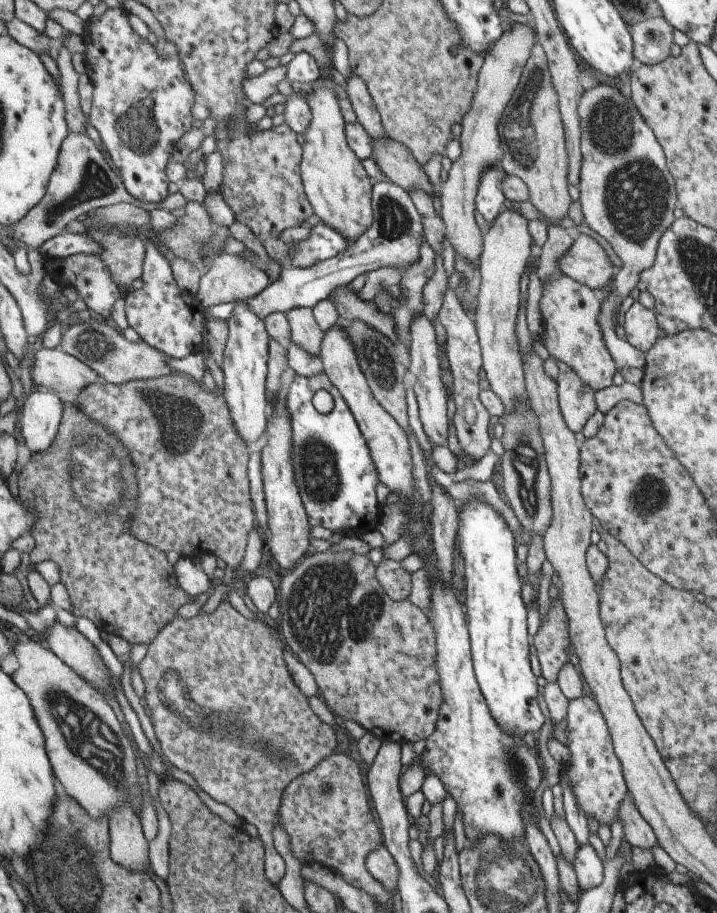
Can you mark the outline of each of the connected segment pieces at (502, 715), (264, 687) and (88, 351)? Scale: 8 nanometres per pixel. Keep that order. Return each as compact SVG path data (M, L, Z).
M472 499L463 503L463 510L458 514L458 527L456 530L457 545L464 560L465 576L465 612L470 655L474 675L485 699L491 718L499 725L503 732L509 736L522 738L527 732L537 732L543 724L543 714L537 704L537 686L540 679L533 676L529 667L530 636L527 634L525 621L525 604L521 600L519 587L520 577L517 574L518 560L515 548L519 541L513 535L505 520L488 504Z
M220 602L216 610L213 610L210 614L197 613L189 620L173 618L157 631L155 638L148 644L145 656L136 665L144 684L144 698L151 710L149 718L155 736L159 741L161 752L173 767L191 775L198 787L213 800L229 806L238 818L243 820L243 823L248 822L251 826L255 826L264 848L264 877L277 888L278 882L283 878L285 865L283 859L274 849L272 828L278 822L276 812L279 808L282 792L294 778L301 777L302 774L313 770L316 764L333 754L336 750L336 740L333 728L323 723L311 712L307 697L293 683L293 679L291 679L283 661L283 651L286 650L286 646L281 643L279 632L277 629L268 626L263 620L256 618L257 616L255 616L255 619L243 617L227 602Z
M104 320L72 321L57 346L91 367L102 381L114 385L139 379L158 379L175 373L165 362L168 356L164 352L149 346L141 339L136 342L127 341L121 332L117 332Z

